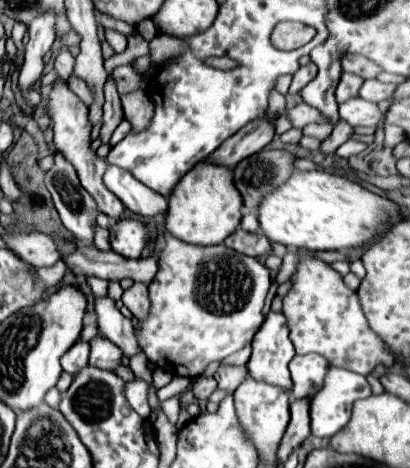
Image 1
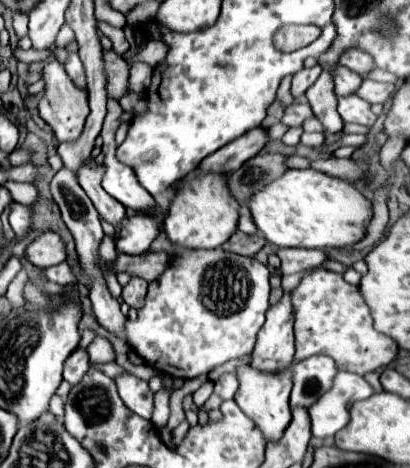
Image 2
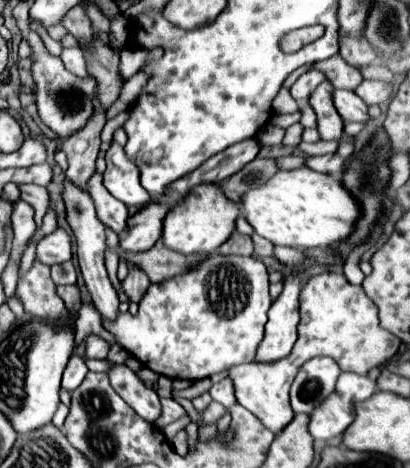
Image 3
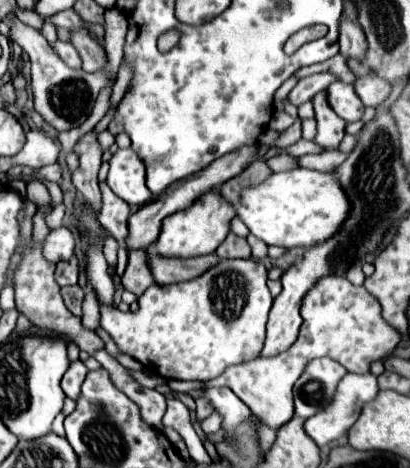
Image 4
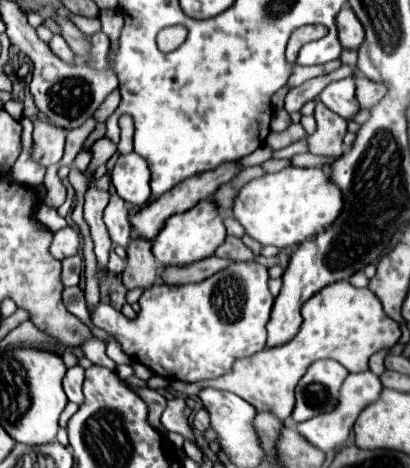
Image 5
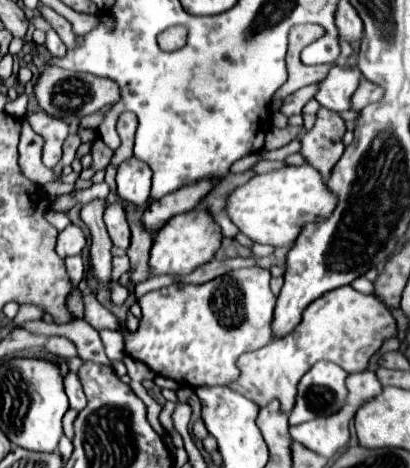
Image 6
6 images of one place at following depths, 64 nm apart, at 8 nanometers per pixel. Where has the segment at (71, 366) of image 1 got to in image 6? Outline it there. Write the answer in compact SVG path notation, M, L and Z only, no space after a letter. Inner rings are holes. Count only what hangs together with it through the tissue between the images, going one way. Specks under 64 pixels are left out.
M68 372L68 376L64 378L64 390L66 390L66 396L70 400L70 408L74 408L76 412L86 408L86 396L84 396L82 384L74 372Z

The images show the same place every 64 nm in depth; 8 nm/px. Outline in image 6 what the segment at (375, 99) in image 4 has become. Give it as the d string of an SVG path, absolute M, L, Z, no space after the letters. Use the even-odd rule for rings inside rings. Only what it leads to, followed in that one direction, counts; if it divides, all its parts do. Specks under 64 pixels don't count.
M366 78L360 80L360 86L356 88L354 96L352 96L352 110L362 110L366 104L378 102L384 96L384 90L372 82L368 82Z

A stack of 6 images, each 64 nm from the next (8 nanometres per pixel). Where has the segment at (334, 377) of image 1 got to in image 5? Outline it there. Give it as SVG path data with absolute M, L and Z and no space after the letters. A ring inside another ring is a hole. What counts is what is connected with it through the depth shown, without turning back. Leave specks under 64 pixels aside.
M370 370L366 372L360 372L360 374L350 374L344 384L342 384L342 390L340 390L340 402L336 406L336 410L332 412L326 412L326 414L320 414L320 416L314 416L312 420L306 420L306 422L300 422L296 426L296 432L300 432L300 436L304 436L308 442L312 442L316 448L320 448L322 452L330 452L330 450L336 450L340 448L340 444L346 442L348 434L350 434L350 428L352 424L356 422L360 410L368 404L372 404L374 400L380 398L380 392L382 392L382 384L378 380L378 376Z

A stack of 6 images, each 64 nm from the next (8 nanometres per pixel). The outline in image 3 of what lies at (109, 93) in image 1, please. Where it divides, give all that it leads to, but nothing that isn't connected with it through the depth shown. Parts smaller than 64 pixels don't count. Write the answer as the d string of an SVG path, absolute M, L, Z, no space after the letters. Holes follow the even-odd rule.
M112 142L110 150L106 152L106 174L104 186L112 196L122 200L126 206L146 206L150 202L150 194L140 184L140 168L124 156L124 148Z

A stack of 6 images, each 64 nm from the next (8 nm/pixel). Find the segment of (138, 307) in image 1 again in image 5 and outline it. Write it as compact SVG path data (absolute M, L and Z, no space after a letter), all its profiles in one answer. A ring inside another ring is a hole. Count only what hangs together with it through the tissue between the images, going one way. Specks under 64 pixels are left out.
M132 232L128 244L128 266L122 272L122 282L128 290L144 286L150 288L158 276L158 264L150 252L150 240L140 238L138 232Z

